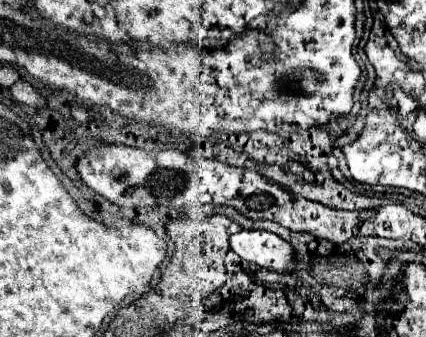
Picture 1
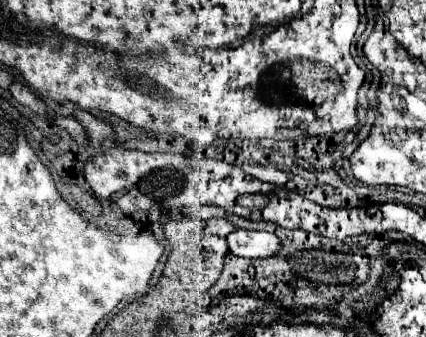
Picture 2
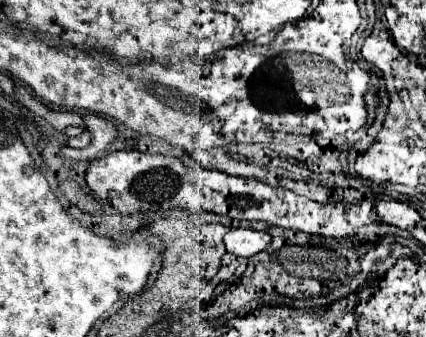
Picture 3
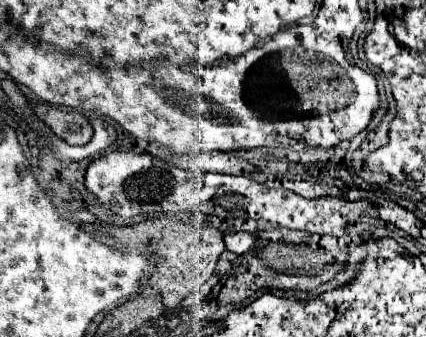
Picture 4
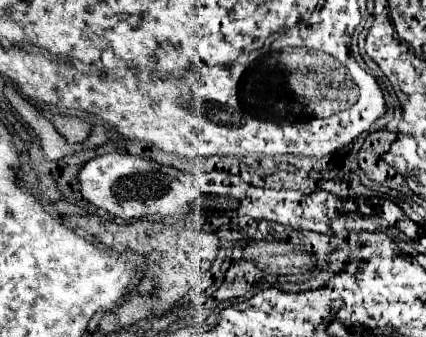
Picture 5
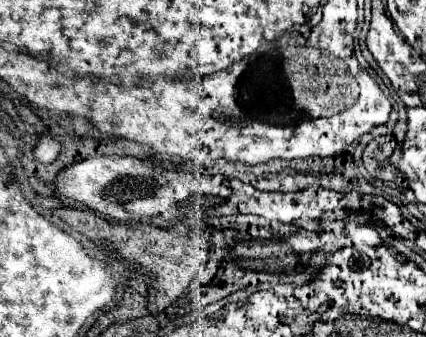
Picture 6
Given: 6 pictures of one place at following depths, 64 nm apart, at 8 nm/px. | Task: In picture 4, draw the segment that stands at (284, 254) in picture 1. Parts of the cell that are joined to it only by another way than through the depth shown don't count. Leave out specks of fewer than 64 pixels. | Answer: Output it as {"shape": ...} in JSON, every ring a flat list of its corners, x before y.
{"shape":[[234,232,234,234,224,236,226,250,230,250,238,256,252,252,258,246,258,240,260,240,258,234,252,234,252,232]]}

